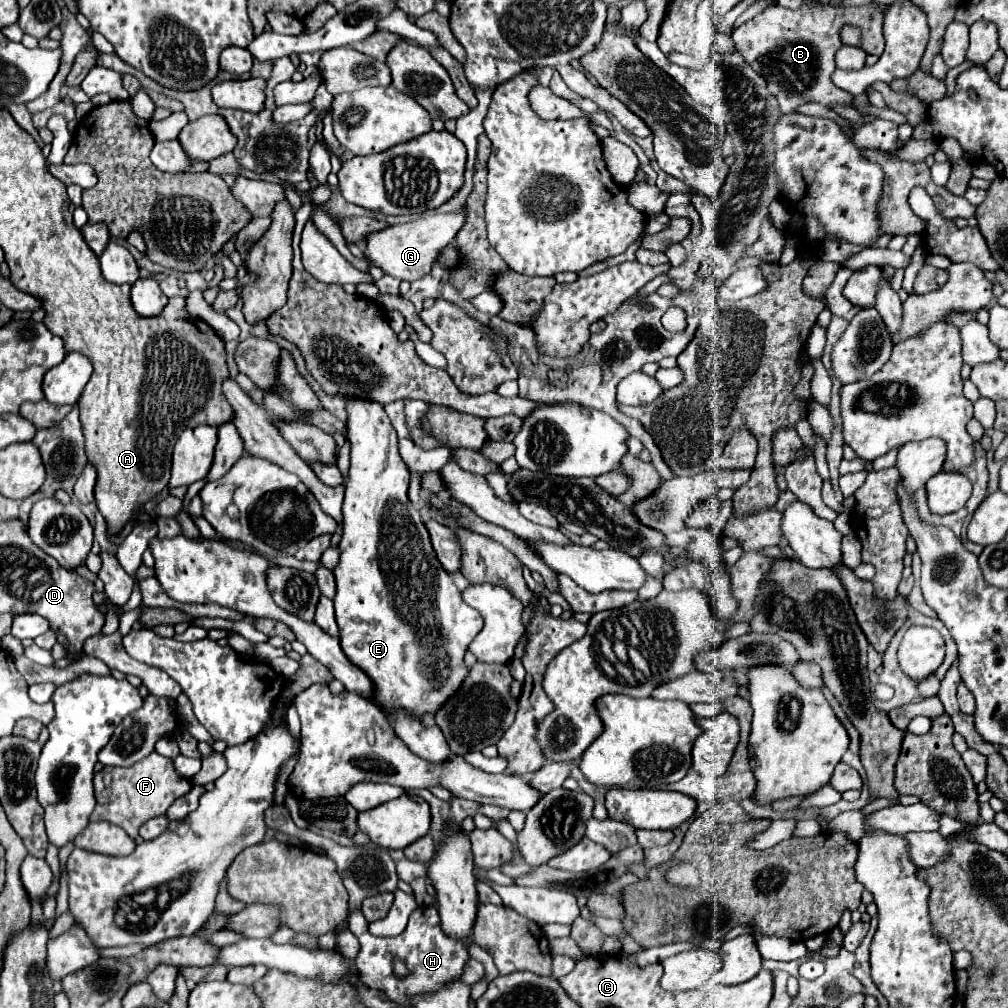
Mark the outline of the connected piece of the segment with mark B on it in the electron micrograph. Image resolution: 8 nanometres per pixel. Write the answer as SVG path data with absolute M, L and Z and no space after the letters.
M804 3L798 11L772 5L754 19L740 25L732 33L732 39L744 61L762 77L766 77L770 93L780 103L780 111L792 113L806 101L818 101L820 105L852 105L852 95L836 89L830 81L834 71L834 53L842 47L838 31L844 25L858 25L862 29L862 49L866 53L880 55L884 51L882 19L884 13L872 5L830 7L822 3Z

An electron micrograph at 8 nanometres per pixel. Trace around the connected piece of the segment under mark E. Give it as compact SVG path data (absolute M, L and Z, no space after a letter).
M346 399L348 405L348 441L352 445L350 451L350 473L348 473L348 481L346 481L346 497L344 497L344 523L342 523L342 539L340 539L340 563L334 569L336 575L336 597L334 597L334 609L336 609L336 621L338 621L338 629L340 629L340 645L342 651L346 653L348 661L356 667L360 667L372 681L374 681L374 693L372 693L372 701L384 709L386 713L392 711L406 711L410 717L414 719L422 719L426 713L436 713L440 709L440 705L444 705L444 701L448 701L448 697L452 697L452 693L456 693L456 689L460 689L464 677L468 675L468 667L464 665L464 653L468 649L468 645L474 641L474 637L480 633L482 629L482 617L476 609L472 609L470 605L464 605L464 599L460 595L460 591L456 589L452 577L448 575L448 571L440 565L436 551L430 543L430 535L428 529L420 517L420 511L410 503L408 499L408 483L410 483L410 473L398 453L398 437L396 437L396 429L392 427L388 415L384 413L384 407L380 407L380 403L374 401L354 401L354 399Z

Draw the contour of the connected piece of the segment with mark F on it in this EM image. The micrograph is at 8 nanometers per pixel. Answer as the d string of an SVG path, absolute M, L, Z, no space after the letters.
M150 753L144 761L138 761L132 767L104 767L94 775L96 791L96 809L90 815L90 821L108 821L122 827L132 839L138 837L138 827L158 815L164 815L166 809L182 795L192 789L192 783L180 777L172 765L172 759L166 759L158 753Z

